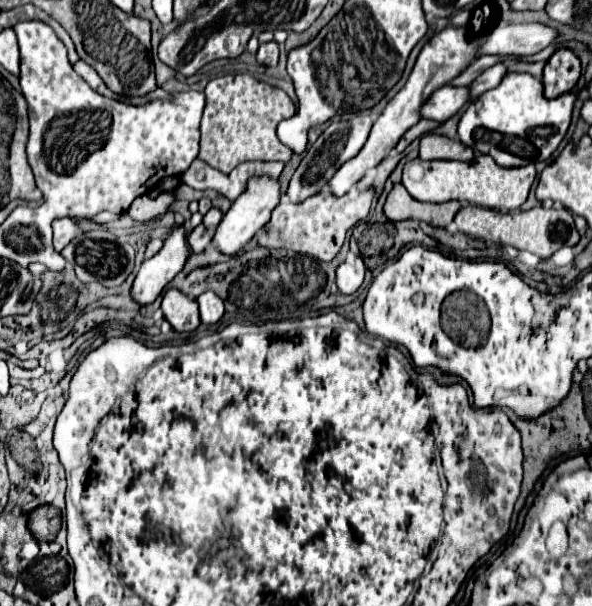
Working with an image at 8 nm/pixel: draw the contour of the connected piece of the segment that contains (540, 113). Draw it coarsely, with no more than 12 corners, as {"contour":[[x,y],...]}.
{"contour":[[506,73],[472,101],[458,139],[500,167],[548,159],[576,95]]}

